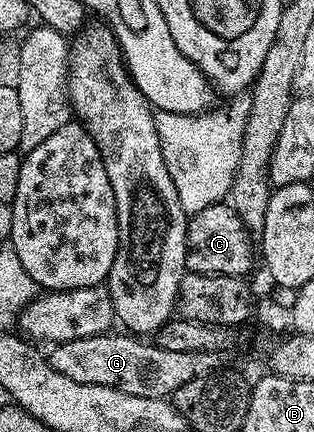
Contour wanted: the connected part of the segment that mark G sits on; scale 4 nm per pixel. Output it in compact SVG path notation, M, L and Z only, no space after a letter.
M132 334L112 335L82 337L57 343L51 349L53 352L47 353L48 361L54 370L58 370L58 374L66 374L66 378L74 378L74 382L110 386L126 390L126 394L138 394L142 398L171 397L178 386L186 386L186 382L205 375L213 367L214 356L210 352L166 350L155 342Z

